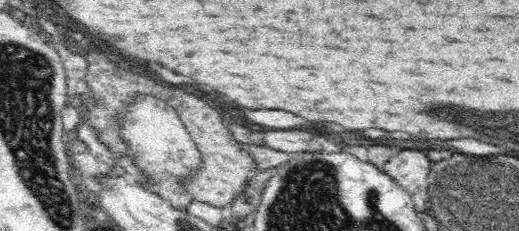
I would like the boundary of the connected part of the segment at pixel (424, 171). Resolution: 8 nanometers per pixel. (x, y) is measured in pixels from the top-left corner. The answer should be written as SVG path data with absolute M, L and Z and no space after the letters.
M404 150L400 154L394 154L384 164L382 169L396 179L414 201L414 207L420 212L432 214L431 208L427 208L427 184L428 172L432 168L432 162L424 152L420 150Z

